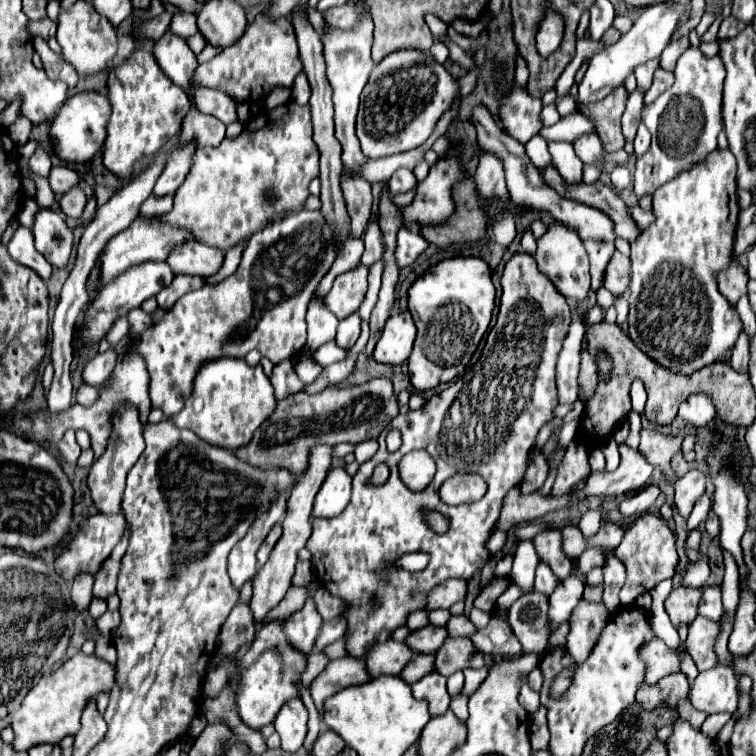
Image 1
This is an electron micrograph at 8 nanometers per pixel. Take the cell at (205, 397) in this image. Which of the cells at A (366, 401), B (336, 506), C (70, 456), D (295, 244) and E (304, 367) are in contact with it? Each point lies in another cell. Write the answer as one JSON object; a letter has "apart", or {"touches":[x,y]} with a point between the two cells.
{"A":{"touches":[258,428]},"B":"apart","C":"apart","D":{"touches":[198,373]},"E":"apart"}

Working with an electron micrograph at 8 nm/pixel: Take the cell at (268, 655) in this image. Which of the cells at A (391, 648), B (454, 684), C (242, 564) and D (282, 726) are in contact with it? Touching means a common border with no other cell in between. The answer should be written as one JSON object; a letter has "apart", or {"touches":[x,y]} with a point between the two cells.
{"A":"apart","B":"apart","C":"apart","D":{"touches":[283,704]}}

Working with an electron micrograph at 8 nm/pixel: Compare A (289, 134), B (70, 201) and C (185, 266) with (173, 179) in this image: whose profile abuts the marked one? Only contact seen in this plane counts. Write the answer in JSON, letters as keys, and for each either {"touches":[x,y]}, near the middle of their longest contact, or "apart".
{"A":{"touches":[188,172]},"B":"apart","C":"apart"}

